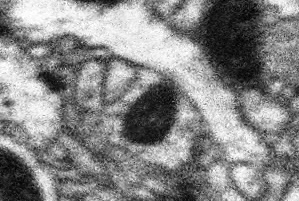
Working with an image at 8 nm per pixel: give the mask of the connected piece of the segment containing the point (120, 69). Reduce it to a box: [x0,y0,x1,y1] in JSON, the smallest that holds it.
[104,58,139,102]

